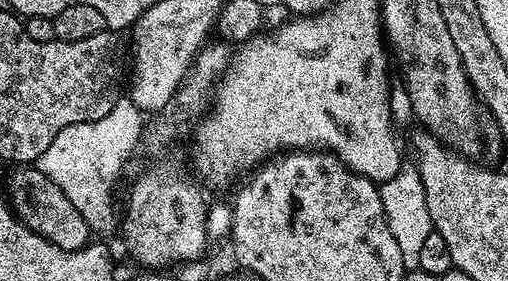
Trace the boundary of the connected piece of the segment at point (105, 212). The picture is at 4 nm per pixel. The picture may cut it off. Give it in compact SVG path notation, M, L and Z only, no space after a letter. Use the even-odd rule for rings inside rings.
M121 99L104 118L92 122L80 122L66 127L39 157L38 168L49 177L88 220L93 234L117 232L118 217L112 214L112 192L120 181L120 172L132 152L137 152L145 132L142 110L130 99Z

